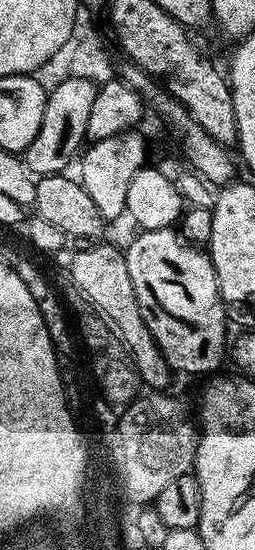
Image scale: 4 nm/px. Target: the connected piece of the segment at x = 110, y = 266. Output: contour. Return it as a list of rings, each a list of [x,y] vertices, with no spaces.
[[[100,242],[92,244],[88,249],[72,249],[65,246],[54,254],[54,260],[68,272],[71,280],[76,284],[75,289],[85,295],[94,306],[100,308],[108,316],[114,328],[121,337],[123,346],[137,370],[139,381],[151,391],[164,392],[170,386],[172,371],[164,360],[162,350],[155,344],[155,338],[148,331],[140,315],[140,308],[136,301],[136,292],[132,285],[132,278],[128,273],[125,253],[110,245]]]

